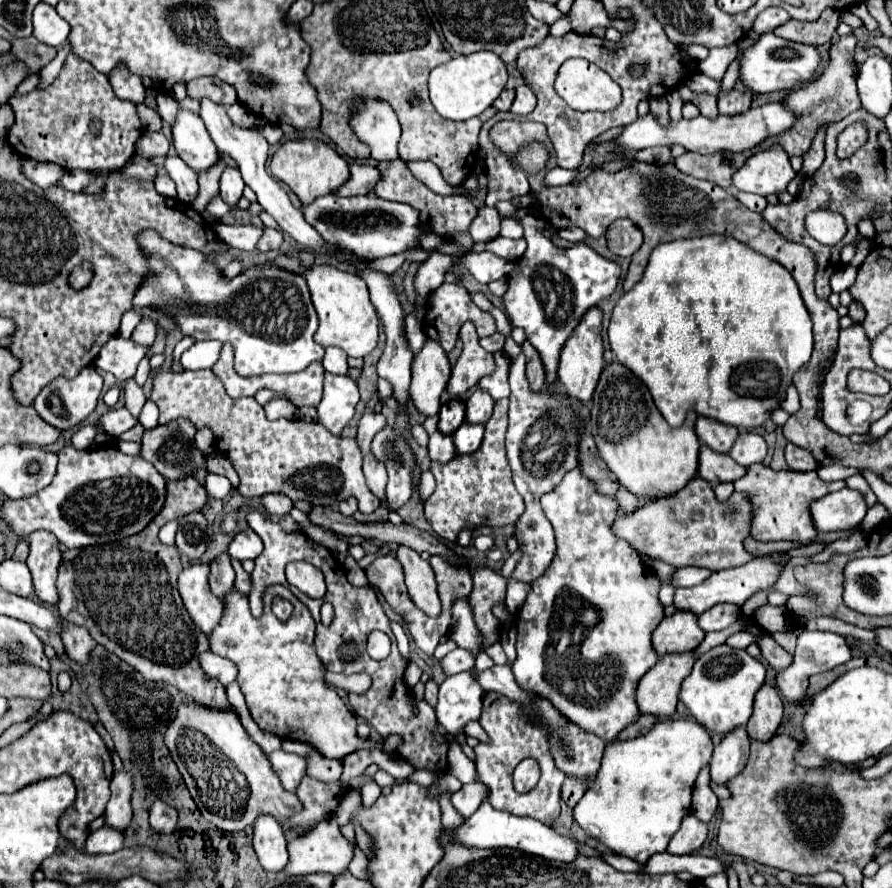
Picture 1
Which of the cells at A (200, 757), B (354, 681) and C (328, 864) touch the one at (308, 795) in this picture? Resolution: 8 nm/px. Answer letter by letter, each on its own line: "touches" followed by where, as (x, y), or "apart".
A: touches (296, 812)
B: apart
C: touches (322, 820)

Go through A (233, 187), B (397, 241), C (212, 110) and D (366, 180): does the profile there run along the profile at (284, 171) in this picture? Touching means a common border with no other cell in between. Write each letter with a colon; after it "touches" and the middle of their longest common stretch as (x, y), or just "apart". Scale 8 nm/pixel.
A: apart
B: touches (318, 198)
C: touches (272, 176)
D: touches (347, 179)

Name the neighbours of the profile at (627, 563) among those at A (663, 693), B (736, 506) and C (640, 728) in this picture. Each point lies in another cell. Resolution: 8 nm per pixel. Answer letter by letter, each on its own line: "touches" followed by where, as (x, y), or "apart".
A: touches (637, 685)
B: touches (622, 538)
C: touches (625, 727)

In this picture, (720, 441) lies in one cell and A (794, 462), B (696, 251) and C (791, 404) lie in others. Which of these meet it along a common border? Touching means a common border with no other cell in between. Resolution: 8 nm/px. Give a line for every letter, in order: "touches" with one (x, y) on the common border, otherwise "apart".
A: apart
B: touches (721, 422)
C: apart

